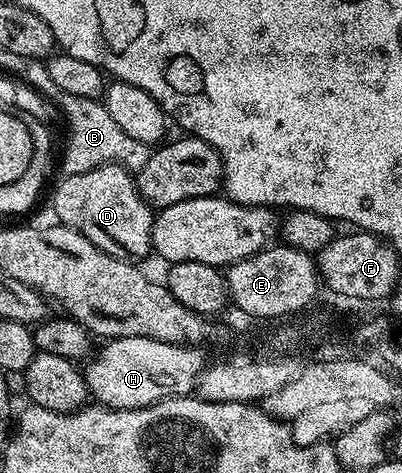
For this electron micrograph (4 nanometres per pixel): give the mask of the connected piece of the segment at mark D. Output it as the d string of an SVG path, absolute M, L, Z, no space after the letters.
M106 164L85 170L85 174L63 176L60 181L55 188L55 216L62 227L85 234L93 246L110 256L139 262L142 256L152 255L151 227L155 212L141 198L132 173L119 164Z

